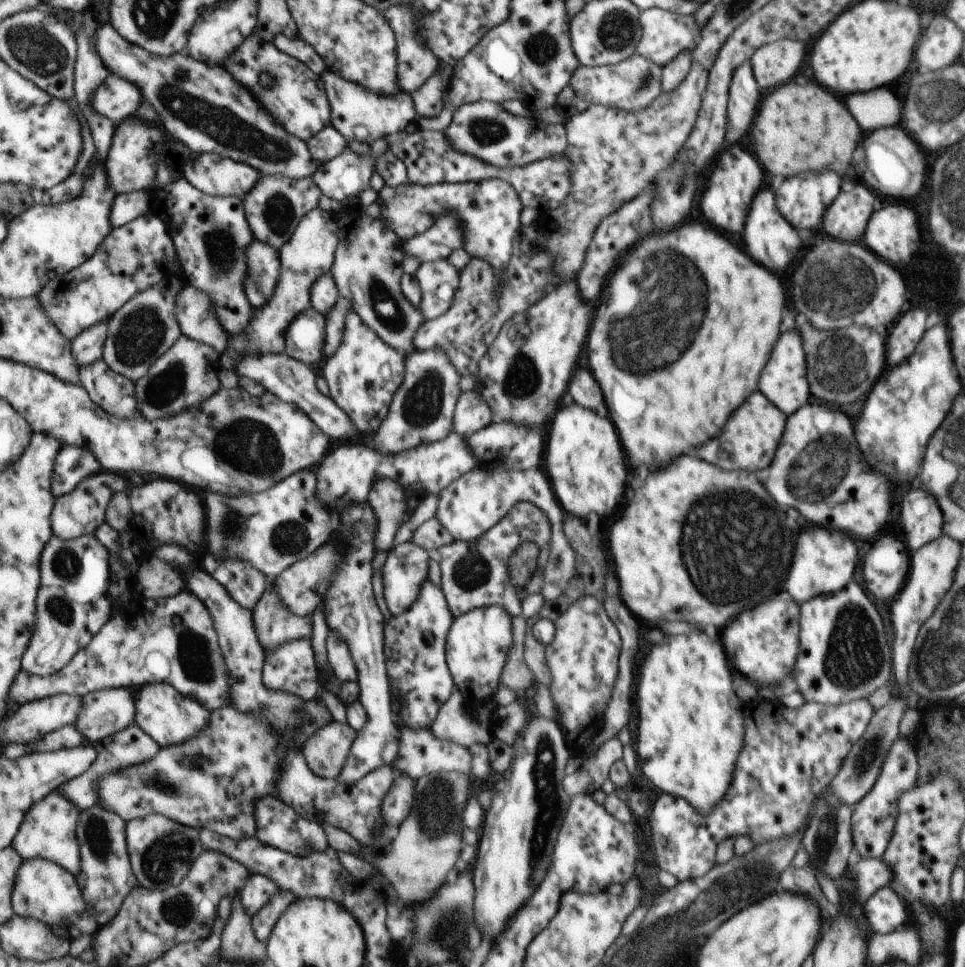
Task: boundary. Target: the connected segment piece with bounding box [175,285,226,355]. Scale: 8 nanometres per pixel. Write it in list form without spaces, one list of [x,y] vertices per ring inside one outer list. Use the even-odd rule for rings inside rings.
[[[185,285],[177,301],[175,314],[182,335],[210,346],[218,355],[226,352],[226,336],[213,314],[210,298]]]

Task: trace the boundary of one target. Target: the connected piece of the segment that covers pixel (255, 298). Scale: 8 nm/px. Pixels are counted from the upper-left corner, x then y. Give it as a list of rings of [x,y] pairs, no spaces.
[[[254,238],[252,244],[249,245],[247,252],[247,269],[249,272],[247,279],[245,280],[245,292],[246,296],[250,298],[252,310],[263,308],[266,305],[266,302],[270,300],[276,289],[280,268],[279,252]]]

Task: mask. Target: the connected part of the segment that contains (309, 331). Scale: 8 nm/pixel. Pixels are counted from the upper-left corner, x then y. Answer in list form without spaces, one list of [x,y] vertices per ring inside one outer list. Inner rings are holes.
[[[313,307],[299,315],[286,332],[285,354],[308,366],[325,358],[325,318]]]

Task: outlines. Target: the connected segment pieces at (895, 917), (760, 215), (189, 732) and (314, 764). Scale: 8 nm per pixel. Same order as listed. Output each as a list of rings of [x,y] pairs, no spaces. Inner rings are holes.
[[[889,887],[874,892],[864,904],[864,918],[872,932],[888,934],[906,920],[908,912]]]
[[[760,188],[753,197],[752,203],[745,219],[742,230],[742,240],[746,246],[746,252],[758,260],[760,264],[764,264],[770,270],[784,270],[788,266],[788,262],[793,259],[800,251],[802,244],[798,237],[798,232],[794,229],[778,211],[774,192]]]
[[[155,683],[145,685],[140,691],[134,692],[136,717],[135,723],[144,732],[147,733],[161,748],[176,747],[178,744],[186,743],[196,739],[211,723],[210,712],[202,708],[198,702],[190,700],[186,694],[178,693],[171,685]]]
[[[332,720],[304,742],[302,752],[307,766],[320,778],[336,778],[344,766],[356,734],[350,725]]]

